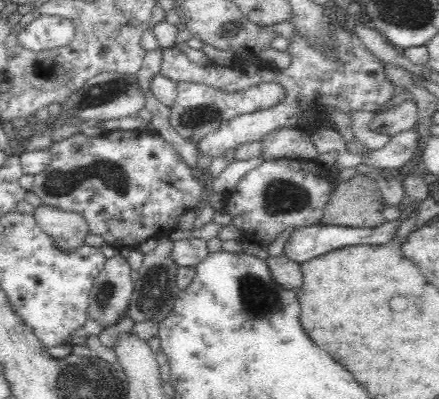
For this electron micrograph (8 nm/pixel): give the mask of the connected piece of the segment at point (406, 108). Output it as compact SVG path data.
M406 99L395 105L372 115L370 130L386 135L396 135L400 131L408 131L418 125L418 108L412 99Z

